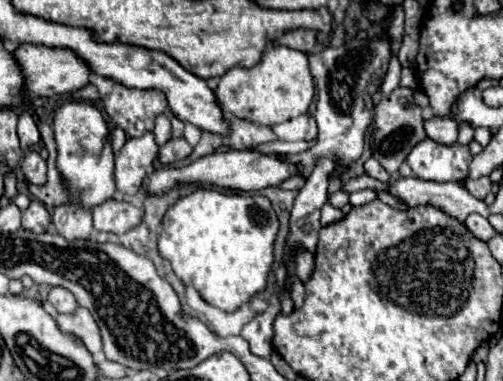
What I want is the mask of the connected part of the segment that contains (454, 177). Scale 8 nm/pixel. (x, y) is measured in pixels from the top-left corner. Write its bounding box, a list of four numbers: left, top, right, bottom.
[408,139,472,181]

